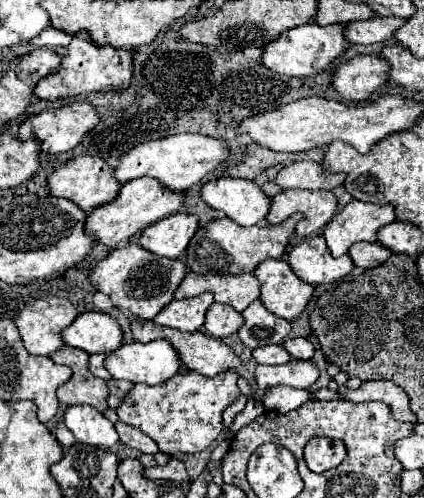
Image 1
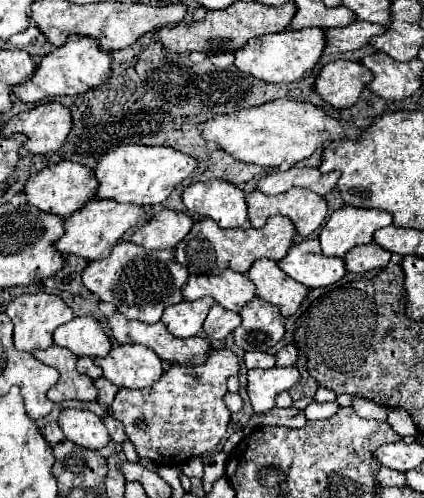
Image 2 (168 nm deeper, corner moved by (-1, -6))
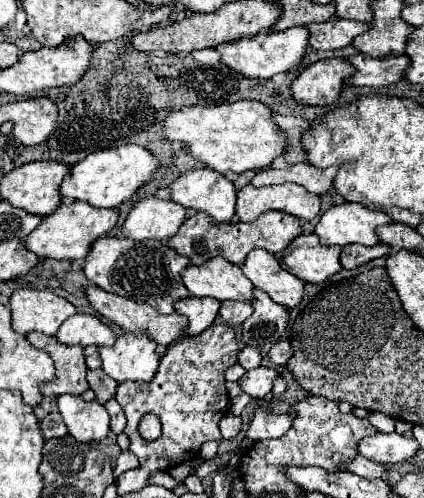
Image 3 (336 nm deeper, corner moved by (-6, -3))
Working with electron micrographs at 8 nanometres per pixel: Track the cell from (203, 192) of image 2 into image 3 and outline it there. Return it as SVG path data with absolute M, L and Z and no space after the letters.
M189 169L187 173L179 175L169 185L169 195L175 203L183 205L187 209L187 213L203 211L203 213L209 213L217 223L229 223L235 215L237 191L235 191L233 183L219 173L211 173L211 169Z

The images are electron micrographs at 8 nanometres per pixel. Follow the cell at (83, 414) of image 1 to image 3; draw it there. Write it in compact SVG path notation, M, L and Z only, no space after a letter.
M59 395L59 413L63 415L69 435L81 443L97 443L109 433L109 413L99 401L85 401L81 395Z

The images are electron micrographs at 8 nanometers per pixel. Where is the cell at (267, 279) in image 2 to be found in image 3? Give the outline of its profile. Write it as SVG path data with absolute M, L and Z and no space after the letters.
M253 249L243 261L241 271L257 289L263 289L275 303L287 309L299 305L303 297L303 281L287 273L273 253Z

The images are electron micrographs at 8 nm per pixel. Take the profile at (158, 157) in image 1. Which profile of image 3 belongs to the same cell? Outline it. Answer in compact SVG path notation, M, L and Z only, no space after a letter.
M121 145L115 149L95 151L71 167L69 175L63 177L59 193L61 193L61 197L67 197L67 199L87 201L95 207L113 209L113 207L121 205L125 199L133 197L141 185L149 183L155 175L157 165L159 163L157 163L155 155L151 155L147 149L143 149L139 145Z

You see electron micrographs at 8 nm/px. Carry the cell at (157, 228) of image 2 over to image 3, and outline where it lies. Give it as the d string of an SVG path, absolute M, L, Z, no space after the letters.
M149 195L133 203L133 209L129 211L127 219L121 225L121 233L123 237L129 237L133 241L143 239L165 241L171 239L183 225L185 213L187 211L175 201Z

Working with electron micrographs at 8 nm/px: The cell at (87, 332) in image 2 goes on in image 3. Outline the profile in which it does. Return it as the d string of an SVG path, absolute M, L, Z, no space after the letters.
M75 313L59 327L57 339L65 345L81 345L81 347L107 345L109 347L115 343L117 337L111 331L111 327L101 323L97 317L85 315L85 313Z

